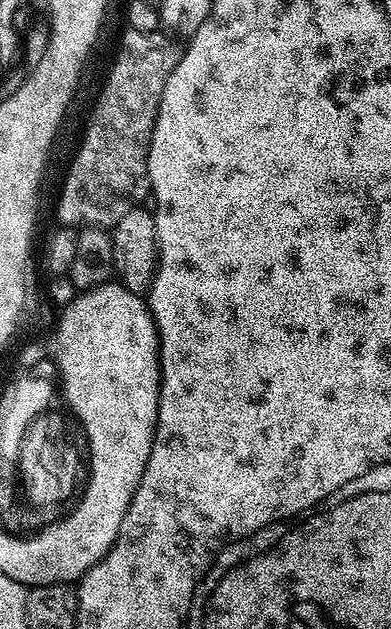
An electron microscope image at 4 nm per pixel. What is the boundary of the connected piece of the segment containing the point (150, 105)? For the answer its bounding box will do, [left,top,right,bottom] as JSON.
[55,28,182,227]

